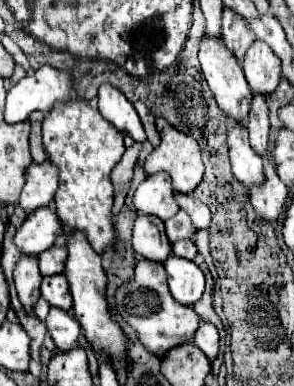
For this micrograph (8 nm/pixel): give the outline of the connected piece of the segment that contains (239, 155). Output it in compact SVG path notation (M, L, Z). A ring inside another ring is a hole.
M228 126L228 146L230 146L230 162L232 172L238 180L242 180L246 194L250 194L254 184L264 180L262 158L252 150L248 142L246 126Z

